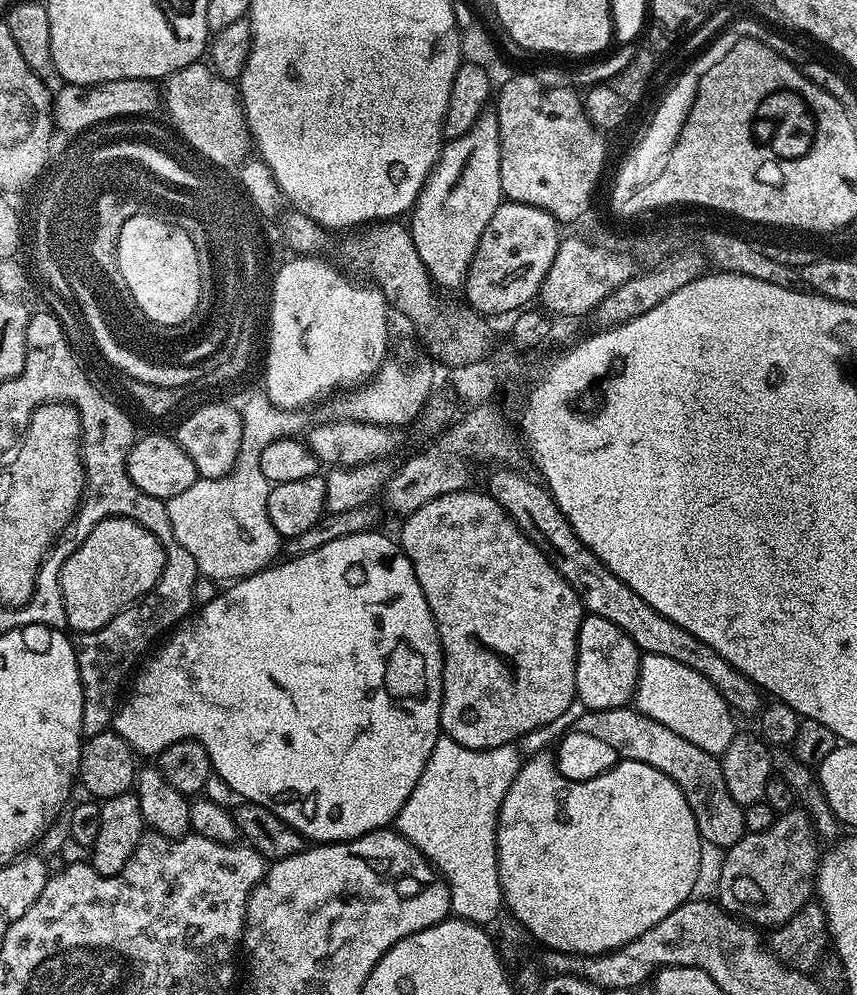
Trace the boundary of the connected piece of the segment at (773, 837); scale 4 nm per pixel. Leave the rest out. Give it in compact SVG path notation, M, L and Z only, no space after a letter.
M804 810L781 812L768 829L745 834L723 853L718 897L720 907L756 926L785 924L813 899L818 867L816 842L816 828Z

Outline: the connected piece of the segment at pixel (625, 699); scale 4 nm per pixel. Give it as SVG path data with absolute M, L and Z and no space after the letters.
M585 615L578 630L576 647L576 700L594 711L622 708L633 703L636 683L640 680L641 651L614 622Z

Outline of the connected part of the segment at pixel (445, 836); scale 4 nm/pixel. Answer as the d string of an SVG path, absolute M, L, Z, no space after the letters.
M442 734L434 750L430 750L430 758L426 758L422 778L418 778L414 790L410 790L406 806L402 806L394 821L395 831L411 842L448 881L448 889L452 894L451 915L468 920L471 924L488 926L504 908L496 857L496 820L500 817L500 807L506 798L506 790L510 790L521 763L522 757L512 744L478 750L462 746Z

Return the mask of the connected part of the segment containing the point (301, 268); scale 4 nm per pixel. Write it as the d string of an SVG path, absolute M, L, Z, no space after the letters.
M292 258L290 266L278 277L276 307L276 332L270 336L270 360L268 384L280 402L293 404L301 409L304 404L336 388L339 384L365 381L375 375L385 363L390 337L387 312L390 309L379 290L367 292L355 288L344 276L332 268L324 268L318 258Z

